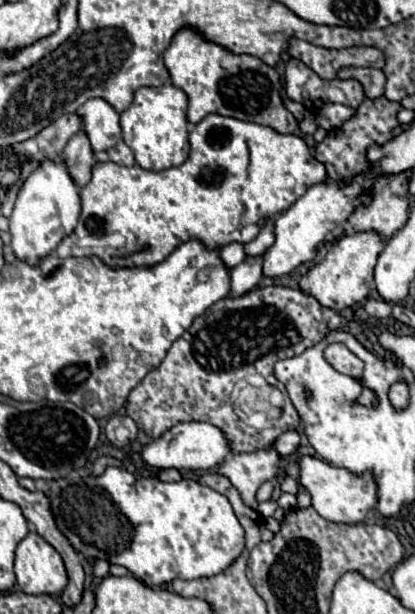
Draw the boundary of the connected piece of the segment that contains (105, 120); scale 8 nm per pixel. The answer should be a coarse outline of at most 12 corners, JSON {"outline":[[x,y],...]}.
{"outline":[[101,97],[79,109],[95,153],[121,141],[119,113]]}

